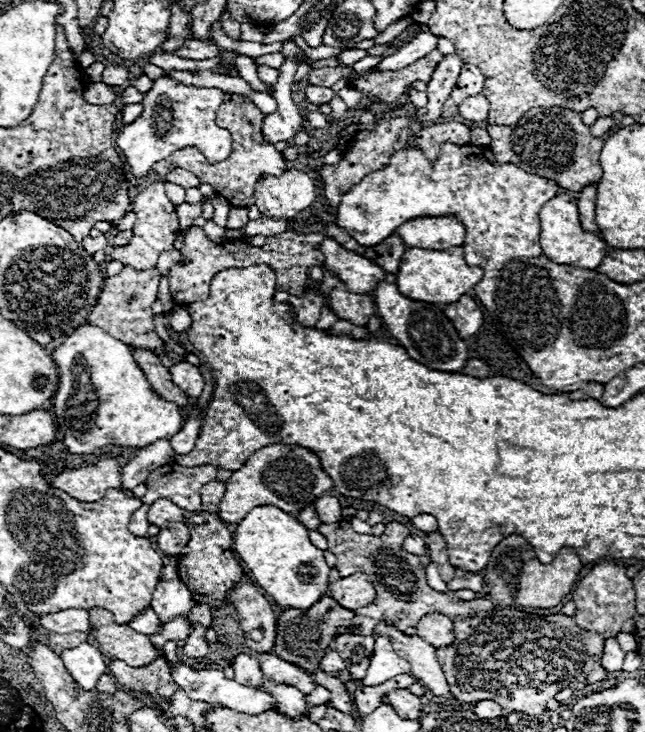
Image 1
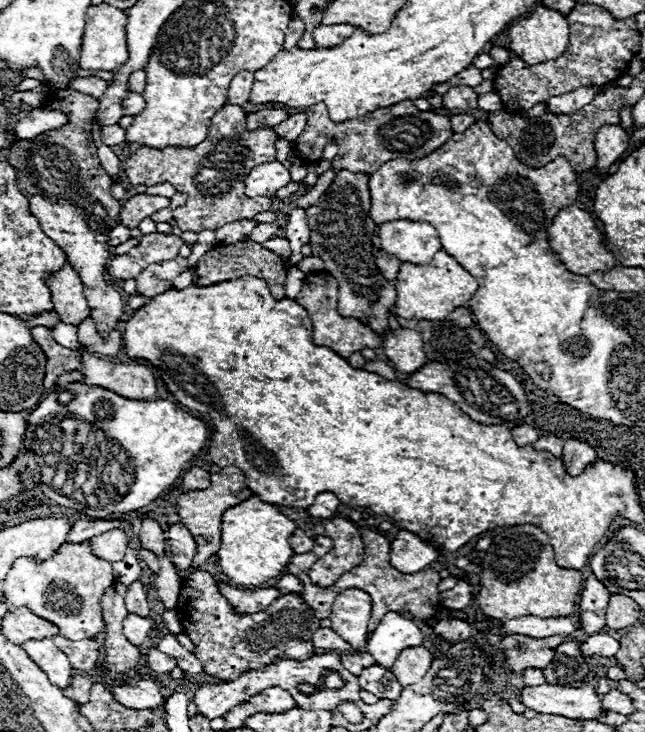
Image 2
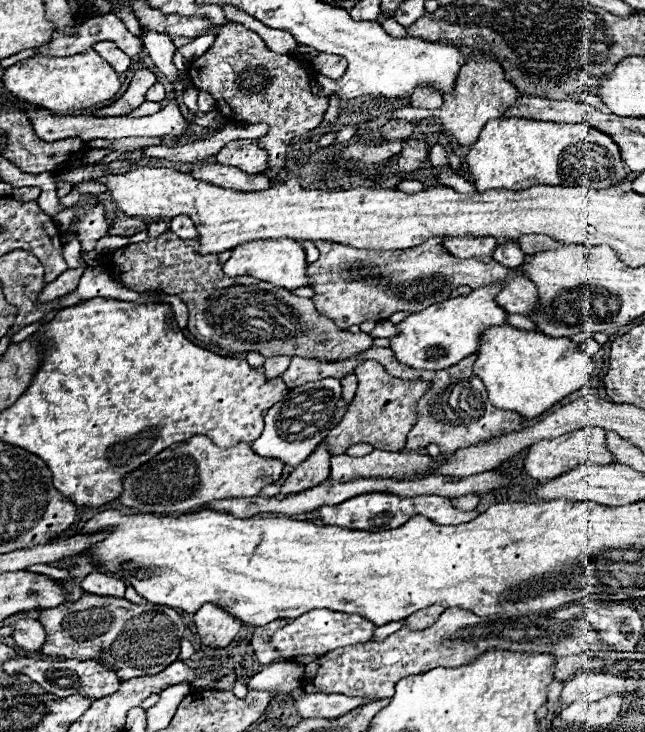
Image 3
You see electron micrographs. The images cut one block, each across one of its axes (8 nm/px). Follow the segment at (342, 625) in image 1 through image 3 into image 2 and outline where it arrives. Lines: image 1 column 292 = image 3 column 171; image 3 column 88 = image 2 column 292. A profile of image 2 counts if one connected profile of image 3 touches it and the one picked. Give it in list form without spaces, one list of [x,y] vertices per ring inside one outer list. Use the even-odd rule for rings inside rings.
[[[192,572],[180,588],[180,600],[176,614],[184,626],[184,632],[196,644],[194,654],[200,656],[204,672],[218,676],[226,682],[236,680],[242,672],[264,668],[276,658],[288,660],[308,660],[314,654],[312,636],[320,628],[320,620],[314,616],[312,608],[296,594],[284,594],[276,598],[264,612],[238,614],[222,596],[216,580],[204,572]]]

